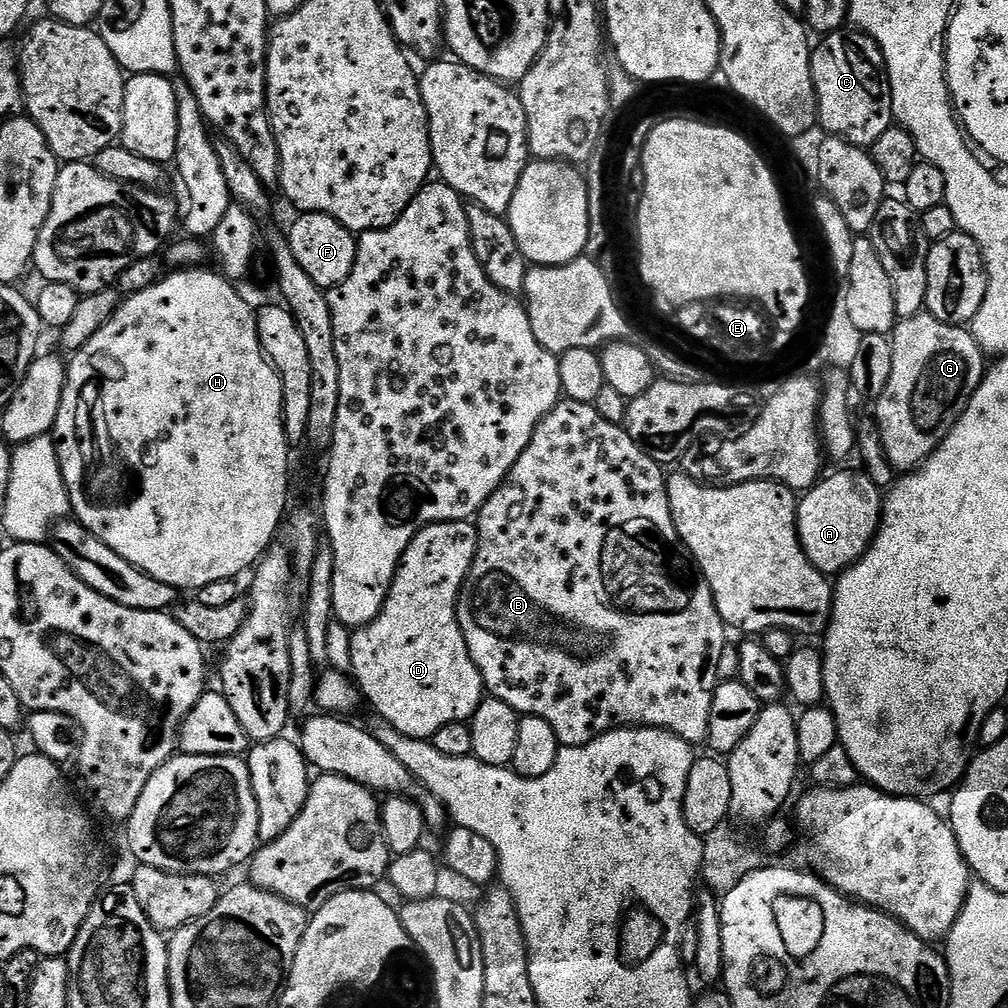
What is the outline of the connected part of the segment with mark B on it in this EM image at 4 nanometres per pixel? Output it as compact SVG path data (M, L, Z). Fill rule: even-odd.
M567 398L561 399L560 403L554 406L554 410L550 410L550 414L546 414L546 418L542 418L542 422L538 422L538 426L530 438L530 446L526 446L526 450L522 450L522 458L518 458L518 462L514 462L508 479L504 481L502 487L482 505L474 523L478 533L476 557L460 591L460 597L456 603L456 617L466 640L470 658L480 671L487 695L491 699L506 702L506 706L510 706L518 714L541 716L543 720L550 722L556 739L566 748L588 744L594 738L612 732L616 728L664 728L693 746L699 745L699 740L700 743L707 741L710 702L718 683L720 659L726 647L726 641L724 641L726 625L718 614L712 592L702 590L702 594L700 594L700 590L694 586L697 583L694 580L702 578L698 570L684 570L684 572L695 572L695 574L680 574L680 576L668 576L662 570L662 566L691 566L694 561L688 555L684 545L680 543L680 536L672 521L665 469L656 464L654 458L647 456L621 425L606 422L606 418L602 418L602 414L598 414L595 403L587 404L586 402L574 402ZM608 536L618 538L618 540L614 540L614 544L674 546L674 550L660 548L662 556L666 556L666 558L656 560L656 568L650 568L650 572L658 574L656 578L652 576L652 586L658 588L656 592L678 592L674 596L674 598L678 598L678 602L670 602L670 604L674 604L674 610L678 606L678 612L674 612L672 616L652 616L652 618L640 618L640 620L624 618L624 616L636 616L636 614L632 614L632 610L622 608L608 588L608 582L606 582L608 578L604 574L604 548L606 548Z

